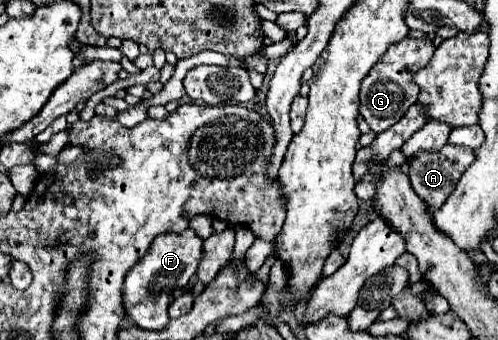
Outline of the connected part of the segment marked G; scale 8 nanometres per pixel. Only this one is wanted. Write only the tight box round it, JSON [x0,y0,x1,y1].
[360,37,436,133]

